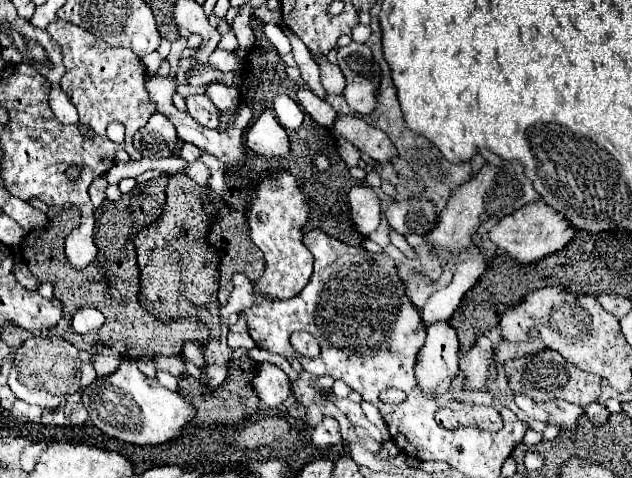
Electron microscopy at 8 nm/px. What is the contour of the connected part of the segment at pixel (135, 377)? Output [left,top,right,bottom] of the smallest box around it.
[81,360,195,446]

